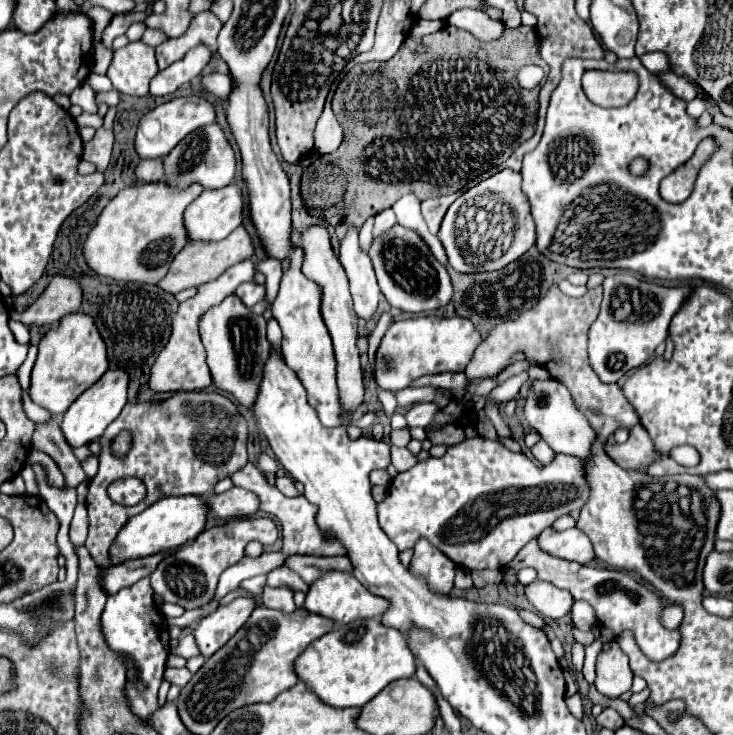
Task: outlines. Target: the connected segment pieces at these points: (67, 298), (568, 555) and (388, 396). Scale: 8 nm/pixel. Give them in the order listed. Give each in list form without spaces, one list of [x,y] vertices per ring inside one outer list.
[[[54,276],[46,290],[32,302],[18,320],[26,326],[56,326],[66,314],[80,310],[82,292],[74,278]]]
[[[546,528],[538,538],[538,546],[542,552],[550,556],[558,556],[578,564],[590,564],[592,560],[596,560],[596,554],[588,536],[578,528],[570,528],[564,532]]]
[[[377,388],[378,399],[382,404],[383,411],[385,412],[386,416],[389,420],[395,414],[395,409],[397,406],[397,401],[395,395],[392,395],[391,392],[386,390],[382,390],[381,388]]]

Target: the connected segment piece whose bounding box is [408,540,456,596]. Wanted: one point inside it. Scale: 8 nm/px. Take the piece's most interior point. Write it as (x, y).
(439, 573)

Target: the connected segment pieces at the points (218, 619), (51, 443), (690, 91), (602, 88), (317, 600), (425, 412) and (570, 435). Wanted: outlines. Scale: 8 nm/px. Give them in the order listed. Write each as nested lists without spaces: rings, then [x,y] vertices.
[[[236,598],[234,602],[220,606],[214,614],[206,616],[194,630],[196,644],[204,658],[210,658],[220,650],[250,618],[254,608],[252,598]]]
[[[52,416],[44,424],[36,424],[36,430],[32,434],[30,444],[36,450],[46,452],[60,468],[66,480],[66,488],[76,488],[78,484],[86,482],[86,474],[82,470],[82,464],[74,456],[72,448],[66,444],[62,430],[60,430],[60,416]]]
[[[662,72],[662,84],[664,84],[674,96],[678,96],[678,98],[682,98],[682,100],[686,100],[686,102],[690,102],[690,100],[696,98],[696,86],[694,86],[690,80],[686,80],[686,78],[682,78],[682,76],[676,76],[674,72]]]
[[[590,70],[582,78],[584,92],[590,102],[602,108],[626,106],[638,90],[634,72],[602,72]]]
[[[328,572],[322,580],[318,580],[318,584],[310,586],[304,610],[310,614],[330,618],[334,624],[350,624],[354,620],[382,616],[382,612],[386,610],[386,600],[370,596],[370,592],[366,592],[366,588],[362,588],[362,584],[358,584],[354,576],[342,576],[342,572]]]
[[[420,404],[420,406],[414,406],[414,408],[410,408],[408,412],[406,412],[406,422],[408,422],[408,426],[412,428],[412,426],[428,426],[430,424],[430,420],[432,420],[432,416],[434,416],[434,412],[438,410],[438,406],[436,404]]]
[[[546,380],[546,382],[534,382],[532,392],[526,400],[526,422],[532,426],[542,440],[558,454],[588,458],[592,452],[592,444],[596,442],[596,432],[586,420],[586,416],[578,410],[576,402],[572,400],[570,390],[560,384],[558,380]]]

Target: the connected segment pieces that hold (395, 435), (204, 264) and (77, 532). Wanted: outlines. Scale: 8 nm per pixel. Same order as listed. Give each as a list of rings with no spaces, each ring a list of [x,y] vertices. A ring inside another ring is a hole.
[[[406,427],[402,430],[392,430],[389,439],[395,446],[406,447],[412,438],[409,428]]]
[[[238,226],[238,230],[234,230],[228,238],[224,238],[222,242],[214,242],[214,244],[186,244],[174,258],[174,262],[170,264],[168,274],[156,284],[158,288],[162,288],[164,292],[176,294],[180,290],[186,290],[190,286],[200,286],[206,284],[210,280],[216,280],[220,274],[224,274],[230,266],[250,258],[254,254],[254,244],[248,236],[248,232],[244,230],[244,226]]]
[[[80,502],[76,506],[76,512],[70,524],[70,542],[74,550],[86,542],[86,534],[88,534],[88,512],[86,512],[86,506]]]

